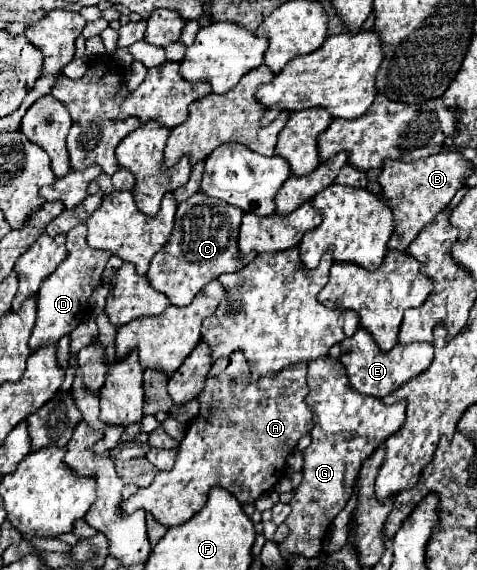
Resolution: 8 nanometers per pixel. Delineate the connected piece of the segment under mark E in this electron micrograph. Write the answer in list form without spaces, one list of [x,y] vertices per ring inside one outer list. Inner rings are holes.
[[[359,327],[355,335],[351,335],[341,343],[339,361],[345,365],[349,381],[359,393],[365,393],[371,397],[385,397],[391,391],[395,391],[401,383],[409,381],[413,375],[419,375],[421,371],[425,371],[425,367],[429,367],[429,363],[433,361],[433,353],[435,353],[433,343],[425,343],[425,341],[397,343],[391,351],[381,351],[375,339],[369,335],[369,331]]]

